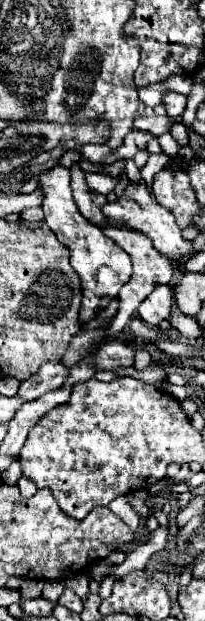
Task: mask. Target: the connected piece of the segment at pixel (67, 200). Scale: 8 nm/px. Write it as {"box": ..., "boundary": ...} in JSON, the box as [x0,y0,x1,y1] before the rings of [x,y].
{"box":[37,166,131,328],"boundary":[[[53,166],[47,168],[39,174],[37,186],[43,190],[43,212],[45,212],[45,222],[49,228],[55,232],[55,236],[61,240],[71,250],[71,266],[81,278],[81,290],[83,290],[83,302],[81,302],[81,328],[93,320],[99,312],[99,308],[105,309],[108,304],[118,297],[121,287],[131,278],[131,260],[129,256],[109,240],[99,226],[89,224],[81,216],[81,212],[75,206],[75,200],[71,196],[71,186],[69,186],[69,170],[63,166]]]}

